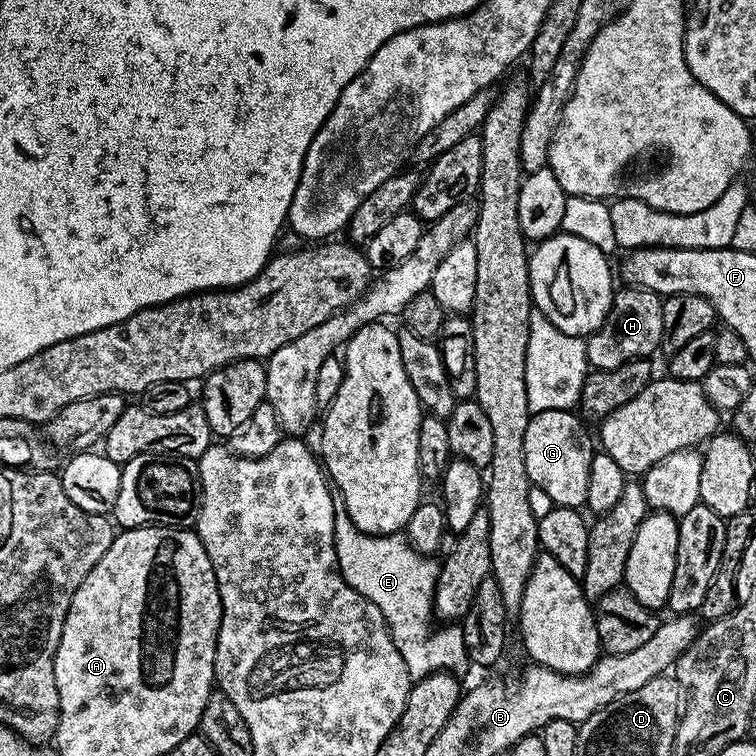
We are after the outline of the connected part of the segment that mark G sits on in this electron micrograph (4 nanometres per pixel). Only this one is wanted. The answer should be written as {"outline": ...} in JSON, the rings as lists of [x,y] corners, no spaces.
{"outline":[[[546,409],[537,412],[526,426],[526,474],[528,481],[562,508],[583,509],[587,505],[587,487],[590,486],[591,460],[594,455],[588,441],[585,421],[575,411]]]}

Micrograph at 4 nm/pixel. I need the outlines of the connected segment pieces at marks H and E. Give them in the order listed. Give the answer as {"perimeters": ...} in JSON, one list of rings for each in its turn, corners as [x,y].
{"perimeters":[[[[626,286],[613,295],[611,310],[600,328],[587,337],[588,362],[593,369],[617,369],[626,361],[651,357],[662,338],[662,300],[653,292]]],[[[404,534],[356,539],[360,540],[340,538],[336,541],[340,573],[355,592],[362,594],[367,600],[374,602],[374,606],[378,606],[378,610],[382,610],[382,618],[388,624],[388,633],[392,635],[394,646],[398,646],[398,654],[402,654],[411,679],[415,682],[438,671],[459,672],[458,670],[465,665],[467,666],[464,632],[459,625],[446,624],[442,626],[444,628],[432,632],[433,600],[435,598],[435,584],[439,578],[440,564],[431,555],[424,555],[412,547],[407,535]]]]}

